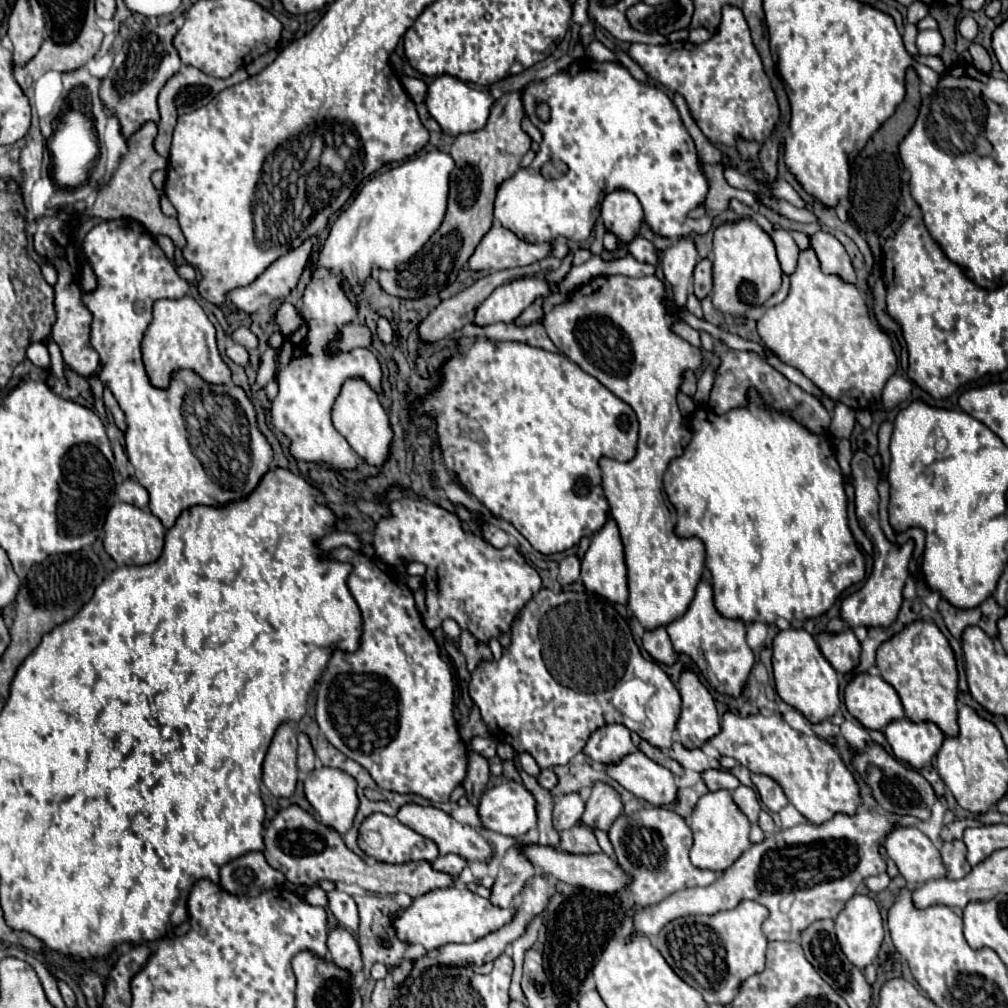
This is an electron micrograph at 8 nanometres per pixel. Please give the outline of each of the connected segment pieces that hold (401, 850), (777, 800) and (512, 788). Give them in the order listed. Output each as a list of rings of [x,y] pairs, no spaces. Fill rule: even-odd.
[[[373,813],[371,817],[367,817],[363,821],[363,825],[359,829],[359,847],[367,855],[371,855],[383,863],[407,863],[407,861],[419,861],[419,859],[433,863],[439,857],[433,841],[427,841],[421,835],[417,835],[413,829],[399,823],[397,817],[387,817],[383,813]],[[419,843],[425,843],[425,847],[419,847]]]
[[[751,775],[751,781],[753,785],[757,787],[759,791],[759,797],[763,801],[763,805],[771,811],[781,811],[781,807],[787,805],[787,797],[783,793],[783,789],[767,775]]]
[[[507,781],[483,793],[477,817],[485,829],[519,839],[537,825],[535,799],[523,783]]]

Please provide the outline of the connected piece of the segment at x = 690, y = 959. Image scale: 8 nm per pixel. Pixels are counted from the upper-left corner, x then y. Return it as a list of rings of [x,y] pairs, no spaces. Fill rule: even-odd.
[[[743,901],[739,907],[711,917],[679,917],[659,931],[655,947],[671,969],[687,985],[697,989],[707,1003],[731,1005],[741,983],[751,977],[751,973],[763,971],[767,939],[761,931],[761,923],[765,917],[767,909],[755,901]]]

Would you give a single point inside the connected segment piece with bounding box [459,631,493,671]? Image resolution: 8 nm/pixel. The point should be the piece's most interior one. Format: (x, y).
(474, 650)

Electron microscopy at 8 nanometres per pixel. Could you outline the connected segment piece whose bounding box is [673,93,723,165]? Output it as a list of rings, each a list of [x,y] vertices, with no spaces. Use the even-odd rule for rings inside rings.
[[[675,93],[675,95],[673,95],[673,101],[675,101],[677,109],[679,109],[679,115],[681,115],[687,131],[691,133],[691,137],[693,137],[693,141],[695,141],[695,145],[697,145],[697,153],[699,153],[701,163],[703,163],[703,165],[717,165],[717,163],[721,163],[721,159],[723,159],[721,149],[717,149],[717,147],[701,133],[701,129],[697,127],[695,119],[693,119],[687,103],[685,103],[685,99],[683,99],[679,93]]]

